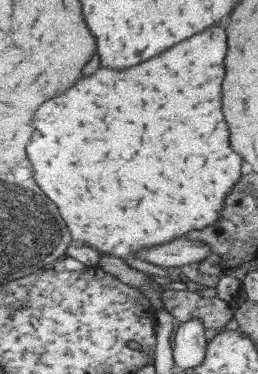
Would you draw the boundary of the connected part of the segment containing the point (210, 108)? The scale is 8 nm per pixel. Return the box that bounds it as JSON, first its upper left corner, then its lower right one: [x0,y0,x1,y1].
[27,25,241,257]

